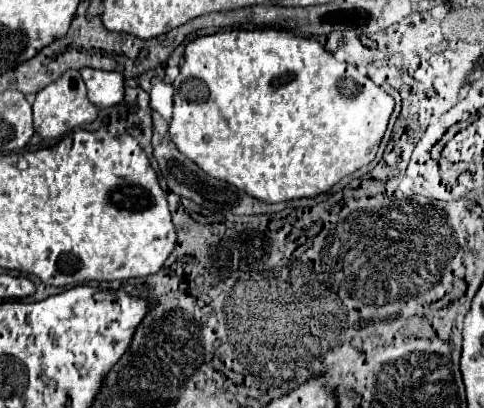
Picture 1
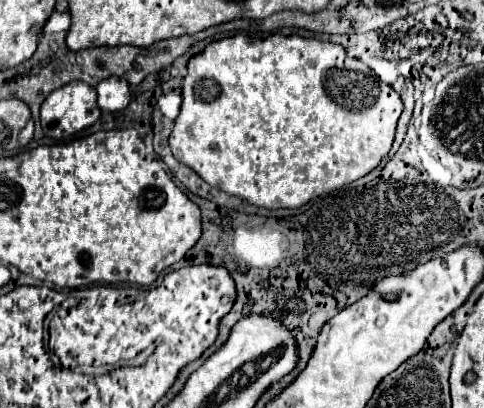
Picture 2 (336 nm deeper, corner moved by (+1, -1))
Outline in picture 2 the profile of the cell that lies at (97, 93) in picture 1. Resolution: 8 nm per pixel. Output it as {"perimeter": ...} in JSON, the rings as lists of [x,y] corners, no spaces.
{"perimeter":[[[106,78],[98,86],[98,106],[108,112],[116,112],[128,106],[130,102],[130,84],[122,78]]]}

